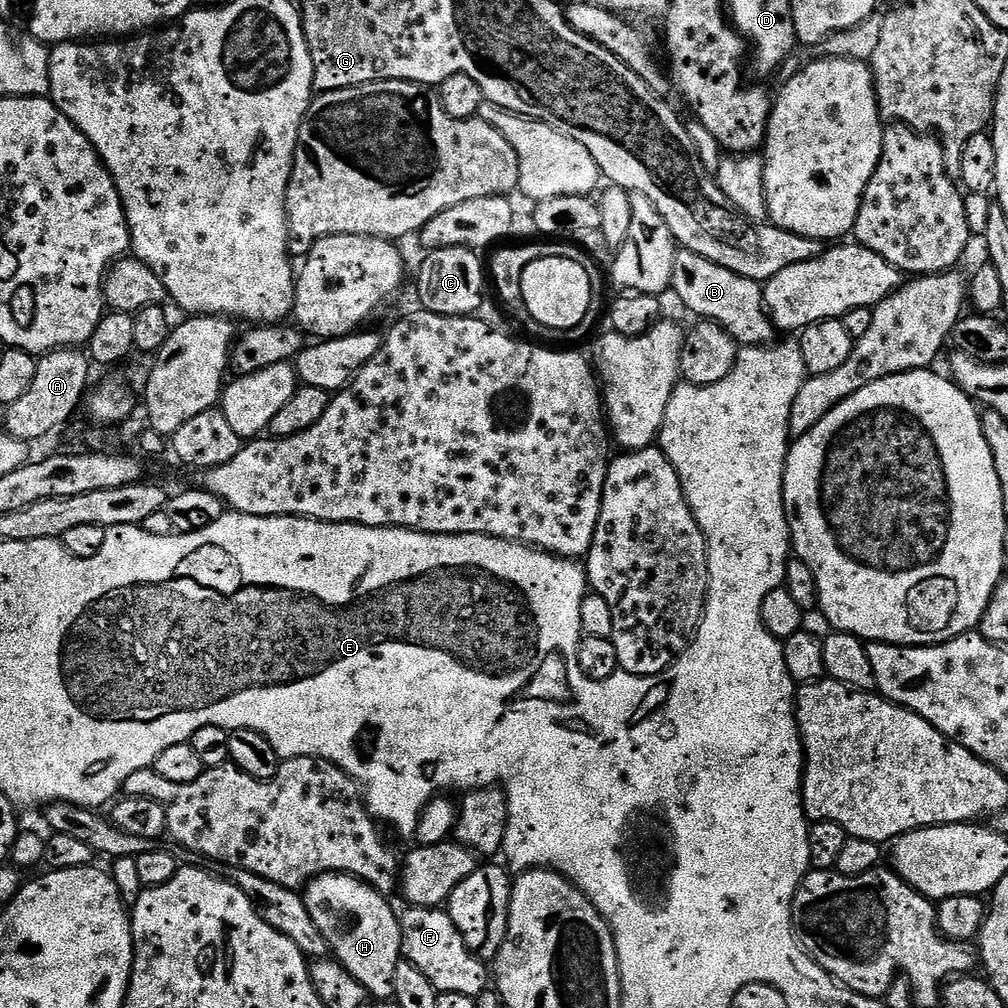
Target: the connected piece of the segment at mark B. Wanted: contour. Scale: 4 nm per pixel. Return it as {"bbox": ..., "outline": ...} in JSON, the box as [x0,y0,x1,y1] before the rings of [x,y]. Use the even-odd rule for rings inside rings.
{"bbox":[671,251,778,346],"outline":[[[677,251],[671,291],[700,320],[721,324],[740,346],[768,346],[778,336],[778,329],[764,304],[761,281],[742,278],[693,252]]]}

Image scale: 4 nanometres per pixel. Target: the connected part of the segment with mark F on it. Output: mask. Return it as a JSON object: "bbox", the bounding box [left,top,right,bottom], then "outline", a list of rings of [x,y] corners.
{"bbox":[399,906,489,997],"outline":[[[408,906],[405,909],[405,912],[399,913],[403,959],[408,960],[418,970],[422,970],[422,974],[426,974],[426,978],[430,978],[430,982],[436,987],[437,993],[449,992],[450,994],[466,994],[477,997],[481,996],[483,992],[489,991],[489,965],[479,956],[475,956],[466,946],[466,942],[462,942],[462,934],[458,934],[458,926],[454,926],[454,922],[443,907],[418,908]]]}

